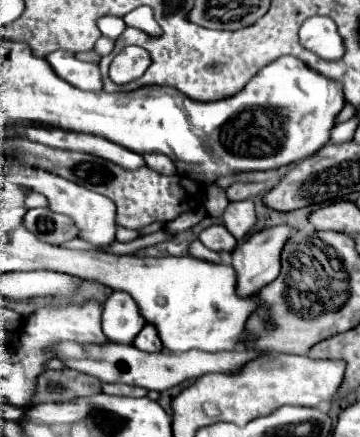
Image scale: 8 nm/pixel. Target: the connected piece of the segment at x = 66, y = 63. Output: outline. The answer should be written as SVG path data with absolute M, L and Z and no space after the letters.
M53 51L51 55L47 55L47 61L51 63L53 71L67 81L69 85L81 89L81 91L91 91L91 93L99 93L103 89L103 81L101 81L101 73L99 67L95 63L85 63L79 61L75 57L75 53L71 51Z

